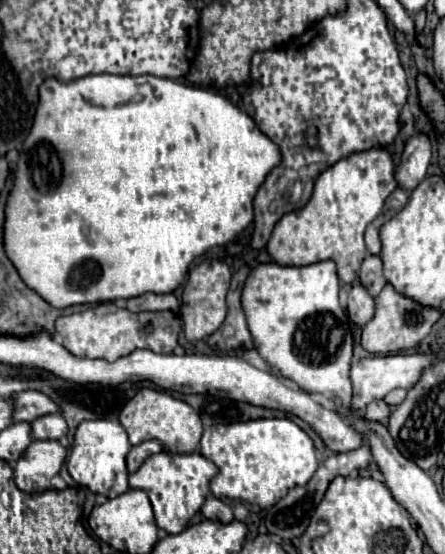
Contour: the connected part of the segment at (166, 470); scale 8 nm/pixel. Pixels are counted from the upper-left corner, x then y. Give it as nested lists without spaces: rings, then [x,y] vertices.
[[[155,453],[147,457],[145,463],[133,475],[129,475],[129,487],[143,489],[147,493],[159,529],[165,529],[167,533],[181,533],[187,527],[189,519],[201,509],[209,493],[209,481],[215,473],[217,473],[215,463],[203,457],[201,453],[191,455]]]

